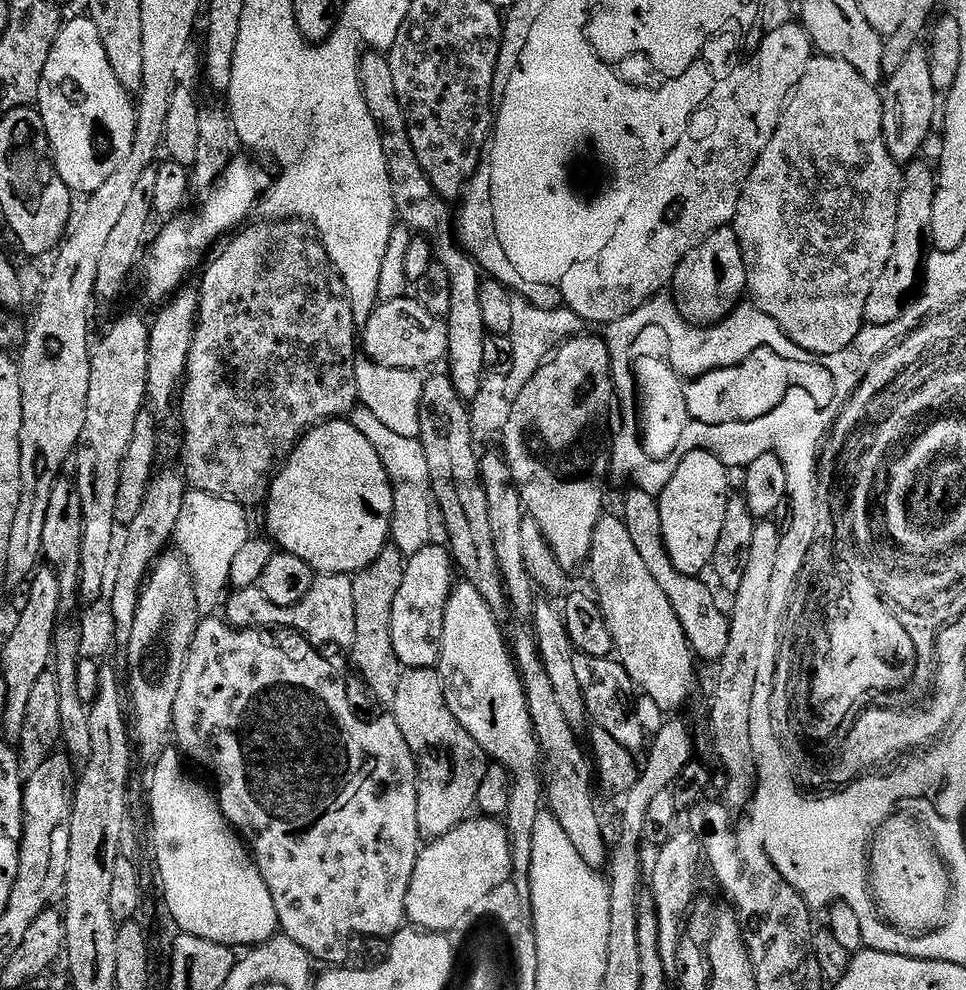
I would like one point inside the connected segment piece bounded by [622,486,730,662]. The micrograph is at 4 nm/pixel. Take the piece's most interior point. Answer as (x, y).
(706, 627)

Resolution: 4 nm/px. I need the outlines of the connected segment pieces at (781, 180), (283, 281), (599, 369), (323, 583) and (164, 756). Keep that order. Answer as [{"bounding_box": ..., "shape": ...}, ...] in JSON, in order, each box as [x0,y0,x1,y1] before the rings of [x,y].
[{"bounding_box":[731,55,904,354],"shape":[[[813,55],[810,66],[806,66],[806,74],[800,76],[800,84],[792,93],[784,112],[780,115],[778,126],[774,130],[774,138],[770,138],[770,146],[762,150],[754,170],[744,187],[742,198],[738,202],[736,216],[731,227],[736,229],[736,237],[742,246],[742,258],[748,271],[747,295],[758,310],[762,310],[792,339],[802,350],[814,354],[838,354],[858,338],[860,329],[865,327],[864,311],[866,298],[870,298],[870,290],[874,290],[874,282],[886,270],[886,262],[890,262],[890,254],[894,250],[894,230],[898,230],[898,208],[902,198],[904,185],[904,168],[894,158],[890,158],[890,150],[886,150],[886,138],[882,126],[884,101],[879,87],[866,78],[850,62],[842,62],[833,56]]]},{"bounding_box":[178,218,359,506],"shape":[[[268,218],[260,223],[264,224],[249,223],[243,230],[237,231],[227,241],[228,249],[205,270],[204,277],[201,278],[200,284],[198,283],[200,294],[198,323],[194,330],[194,338],[190,342],[188,373],[184,375],[182,391],[178,397],[178,412],[180,408],[180,416],[184,419],[185,465],[183,464],[182,471],[185,481],[197,492],[227,496],[229,500],[238,500],[248,506],[265,503],[265,488],[270,477],[277,471],[278,465],[288,459],[288,453],[296,447],[300,437],[309,428],[323,424],[326,420],[347,417],[359,401],[357,378],[355,378],[358,361],[358,321],[356,315],[352,313],[352,304],[348,301],[348,292],[344,288],[342,278],[326,254],[324,243],[314,234],[311,223],[299,218],[286,220]]]},{"bounding_box":[502,334,614,574],"shape":[[[577,334],[571,340],[565,340],[551,357],[540,367],[534,374],[534,378],[530,378],[530,382],[526,382],[526,386],[522,386],[522,390],[511,401],[511,408],[508,412],[508,421],[502,433],[502,441],[504,440],[504,448],[502,455],[507,461],[509,470],[512,472],[512,481],[515,488],[520,492],[520,500],[526,509],[527,515],[534,518],[534,522],[538,522],[538,526],[542,526],[542,534],[546,534],[546,542],[550,542],[550,546],[554,550],[554,558],[558,558],[558,566],[562,566],[565,574],[572,574],[572,571],[581,564],[587,565],[588,555],[592,552],[592,543],[594,542],[594,526],[598,526],[601,516],[605,515],[604,508],[604,479],[610,476],[610,428],[608,432],[608,411],[613,411],[614,389],[612,387],[612,355],[608,349],[607,339],[596,336],[584,336],[585,334]]]},{"bounding_box":[222,575,356,650],"shape":[[[317,575],[303,600],[290,608],[280,608],[278,605],[265,600],[259,587],[241,588],[233,591],[227,597],[222,612],[233,628],[254,628],[257,626],[264,630],[271,629],[273,626],[291,628],[303,634],[313,646],[337,644],[338,647],[348,650],[351,649],[352,643],[356,640],[352,576]]]},{"bounding_box":[152,747,279,948],"shape":[[[165,747],[164,751],[156,757],[152,768],[152,848],[156,851],[156,864],[160,867],[160,888],[164,891],[166,906],[181,933],[188,936],[206,938],[207,941],[218,942],[231,948],[246,946],[245,948],[256,947],[257,944],[265,944],[273,939],[279,931],[277,922],[277,911],[274,907],[273,895],[266,886],[262,874],[258,870],[255,860],[252,859],[251,851],[244,843],[239,832],[233,828],[232,823],[222,814],[217,793],[211,787],[207,788],[200,780],[195,780],[190,773],[184,769],[186,760],[175,747]]]}]

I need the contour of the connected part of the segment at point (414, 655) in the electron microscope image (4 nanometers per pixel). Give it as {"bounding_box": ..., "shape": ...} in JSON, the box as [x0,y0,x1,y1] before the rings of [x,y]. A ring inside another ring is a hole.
{"bounding_box":[390,542,454,669],"shape":[[[431,542],[424,549],[407,557],[402,586],[398,586],[398,595],[394,598],[390,638],[394,638],[394,654],[398,654],[398,662],[405,669],[435,669],[440,663],[446,602],[454,587],[452,553],[443,543],[440,544]]]}

